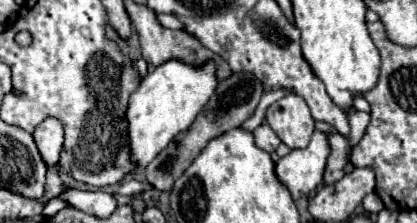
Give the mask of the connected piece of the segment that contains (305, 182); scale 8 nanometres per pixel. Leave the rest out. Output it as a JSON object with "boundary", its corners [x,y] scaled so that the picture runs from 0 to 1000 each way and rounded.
{"boundary":[[[758,583],[729,673],[700,673],[662,726],[662,798],[691,843],[705,897],[739,879],[772,816],[787,691],[787,619]]]}

